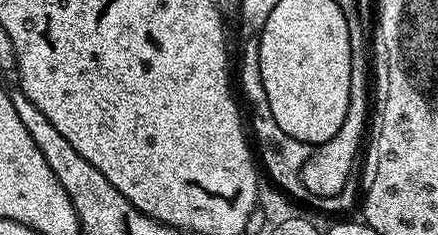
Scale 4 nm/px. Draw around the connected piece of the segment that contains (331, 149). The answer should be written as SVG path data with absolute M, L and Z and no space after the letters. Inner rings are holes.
M355 76L355 104L349 102L349 110L341 130L337 130L337 134L333 138L329 138L329 142L318 145L310 153L300 171L300 182L304 184L308 197L317 196L316 198L322 201L330 198L330 196L339 195L345 190L345 184L356 175L357 163L361 158L361 149L364 147L365 133L368 128L369 80L363 76Z

